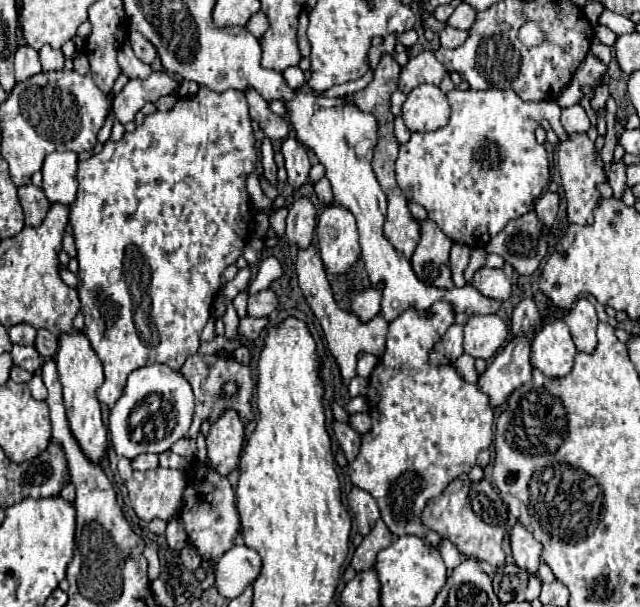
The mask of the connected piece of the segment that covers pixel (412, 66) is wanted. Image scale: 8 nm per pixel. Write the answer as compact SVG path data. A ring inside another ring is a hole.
M422 51L420 55L412 57L404 67L402 67L402 75L400 75L400 91L404 95L408 95L414 87L422 85L422 83L432 83L432 85L440 85L442 77L446 75L446 69L442 67L442 63L434 57L432 51Z

